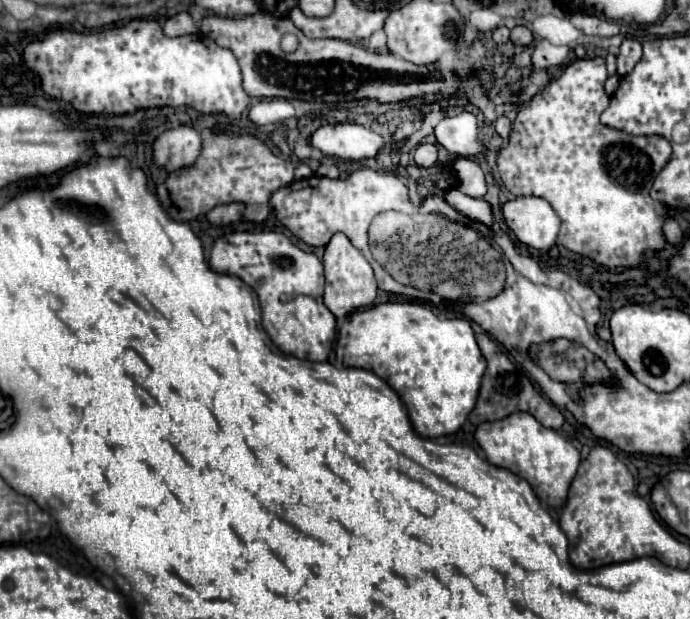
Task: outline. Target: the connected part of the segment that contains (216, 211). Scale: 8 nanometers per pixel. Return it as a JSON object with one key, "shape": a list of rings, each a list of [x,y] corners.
{"shape":[[[230,203],[230,205],[218,205],[214,207],[206,219],[210,221],[210,225],[228,225],[228,223],[234,223],[242,217],[242,205],[236,205],[236,203]]]}

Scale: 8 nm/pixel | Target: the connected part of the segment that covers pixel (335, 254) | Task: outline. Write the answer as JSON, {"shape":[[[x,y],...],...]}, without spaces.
{"shape":[[[336,233],[330,243],[326,245],[324,257],[324,275],[326,275],[326,289],[324,289],[324,305],[336,315],[348,315],[360,307],[368,307],[376,299],[376,279],[372,273],[370,263],[364,259],[364,255],[350,243],[350,239],[344,233]]]}

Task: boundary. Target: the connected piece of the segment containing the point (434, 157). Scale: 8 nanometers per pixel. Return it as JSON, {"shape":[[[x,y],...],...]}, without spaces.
{"shape":[[[420,143],[414,151],[414,163],[420,169],[430,169],[434,167],[438,161],[438,149],[436,145],[428,145],[428,143]]]}

